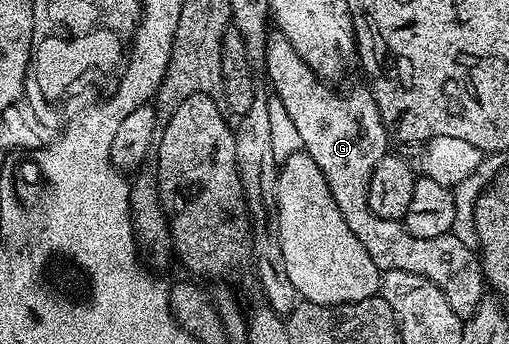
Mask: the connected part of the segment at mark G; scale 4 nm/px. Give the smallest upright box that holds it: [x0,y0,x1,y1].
[264,34,488,317]

